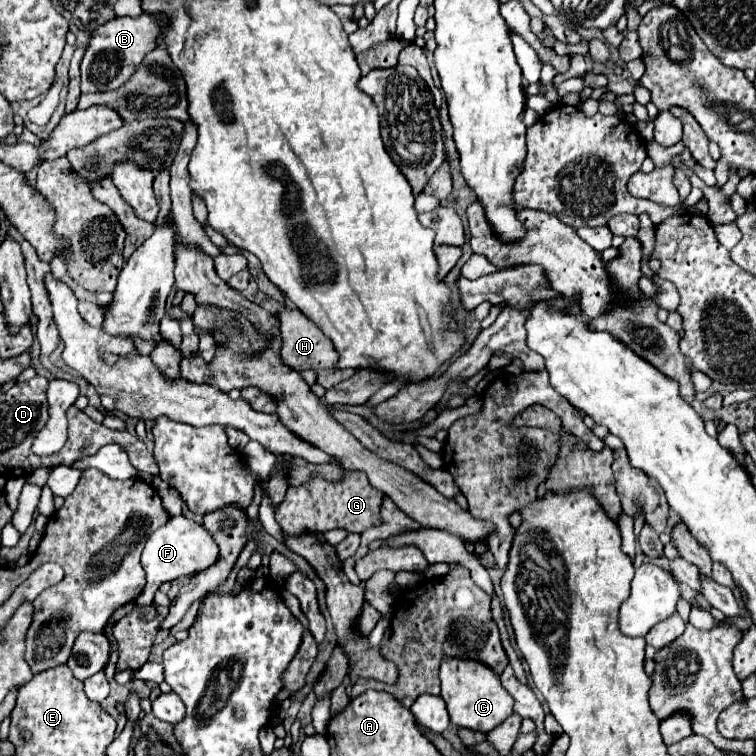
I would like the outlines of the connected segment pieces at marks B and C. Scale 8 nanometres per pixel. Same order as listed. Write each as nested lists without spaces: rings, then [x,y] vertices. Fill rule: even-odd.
[[[145,12],[139,18],[113,18],[99,26],[93,32],[87,52],[81,60],[81,94],[113,92],[121,88],[121,84],[129,82],[129,76],[133,76],[145,54],[157,48],[157,36],[163,32],[165,24],[165,14]]]
[[[443,656],[439,676],[441,676],[441,698],[447,704],[451,722],[459,728],[491,732],[509,716],[509,712],[513,712],[513,696],[501,686],[499,676],[479,660]]]

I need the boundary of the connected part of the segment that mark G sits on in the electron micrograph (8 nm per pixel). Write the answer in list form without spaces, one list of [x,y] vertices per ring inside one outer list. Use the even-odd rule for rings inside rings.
[[[343,470],[341,480],[325,480],[317,476],[297,488],[289,488],[285,500],[275,510],[275,520],[285,534],[297,536],[301,532],[323,532],[333,528],[347,528],[349,532],[363,532],[369,526],[375,526],[379,520],[379,508],[383,502],[383,492],[373,488],[361,470]]]

